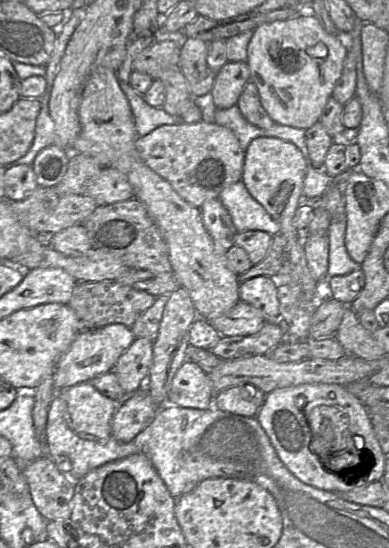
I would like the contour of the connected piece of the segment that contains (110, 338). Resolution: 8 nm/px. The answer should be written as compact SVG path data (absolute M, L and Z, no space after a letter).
M110 324L97 329L80 331L55 368L56 394L62 389L82 382L92 382L95 377L114 371L118 359L135 339L131 328L123 324Z

